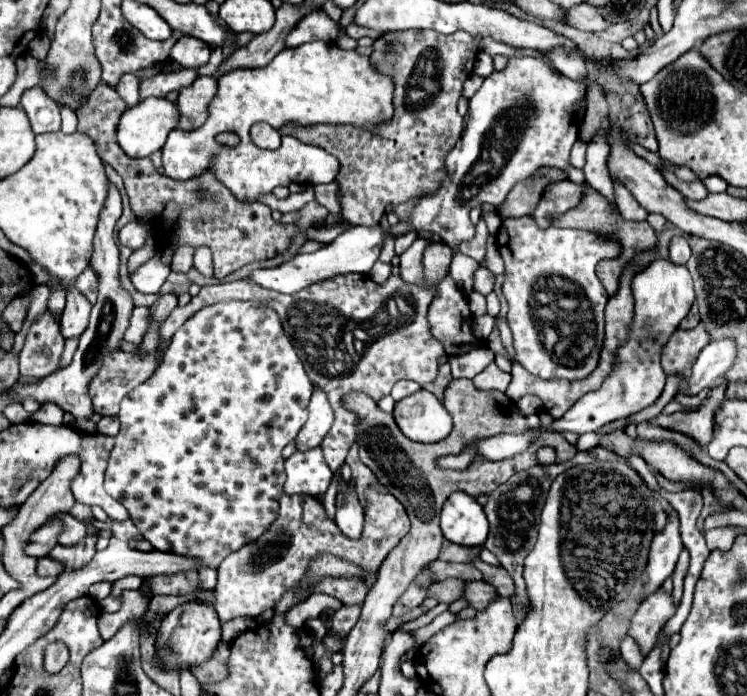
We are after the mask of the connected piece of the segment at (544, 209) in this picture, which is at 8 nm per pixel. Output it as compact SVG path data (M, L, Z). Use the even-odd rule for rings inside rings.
M570 180L548 184L544 196L540 198L540 204L534 210L534 218L536 218L538 226L550 228L552 220L556 220L564 212L576 208L584 198L586 188L588 188L586 184L574 184Z

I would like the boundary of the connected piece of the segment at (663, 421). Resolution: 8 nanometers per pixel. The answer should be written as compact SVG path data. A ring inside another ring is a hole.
M726 382L718 388L710 390L710 396L702 402L698 412L676 412L676 414L658 414L656 418L648 420L652 426L660 426L666 430L674 430L680 434L690 436L696 444L702 448L708 446L712 438L712 420L714 420L714 410L720 406L724 400L726 392Z

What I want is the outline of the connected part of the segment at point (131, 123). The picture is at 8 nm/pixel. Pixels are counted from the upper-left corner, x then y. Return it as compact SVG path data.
M146 98L146 100L138 102L136 106L126 108L124 114L120 116L120 122L118 122L118 144L132 158L150 156L150 154L158 152L164 146L170 130L176 128L176 122L178 122L176 104L168 102L166 98Z

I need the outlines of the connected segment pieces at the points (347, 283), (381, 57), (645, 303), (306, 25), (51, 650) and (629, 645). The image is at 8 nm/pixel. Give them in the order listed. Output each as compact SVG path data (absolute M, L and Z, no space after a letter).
M440 242L440 244L426 246L426 250L424 250L424 280L420 284L404 282L400 274L392 274L384 284L376 284L368 274L344 274L344 276L334 276L334 278L328 278L324 282L312 284L306 290L300 290L298 294L278 294L274 290L262 290L260 286L254 286L252 282L246 282L246 280L204 286L186 306L176 306L176 310L160 324L160 338L158 340L160 340L160 346L164 342L170 342L174 332L190 316L194 316L204 306L212 306L216 302L250 300L250 302L262 302L262 304L270 306L278 314L286 336L290 336L290 342L292 342L294 350L298 352L298 358L302 360L304 370L306 370L312 386L318 388L318 390L314 390L310 406L308 406L308 422L300 428L300 432L294 440L296 450L310 450L310 448L320 446L326 464L330 466L332 472L336 472L344 464L346 454L356 438L356 418L348 410L342 410L342 404L340 404L344 394L348 394L350 390L358 390L358 392L370 394L370 398L374 398L378 402L382 396L390 394L390 388L398 380L414 380L418 384L428 384L436 378L438 358L444 356L444 350L442 350L442 344L436 342L436 338L430 334L426 312L428 312L430 302L438 294L440 280L446 278L446 274L450 270L452 256L454 256L454 248L450 248L448 244Z
M402 30L402 32L388 32L382 38L378 38L372 46L374 52L370 56L372 64L378 68L378 72L388 74L394 78L394 118L388 124L378 126L376 132L358 130L354 126L286 126L286 130L274 130L266 124L254 124L252 126L252 140L260 148L278 148L278 140L284 134L294 134L298 140L306 144L322 146L326 152L334 154L340 160L340 172L336 182L340 184L340 202L342 202L342 218L350 222L352 226L358 224L378 224L388 204L400 204L410 198L418 198L418 194L426 194L426 190L434 190L438 182L442 182L442 162L446 154L454 148L458 142L464 120L456 112L456 104L462 92L462 84L466 78L474 72L474 62L478 54L478 42L480 38L470 38L470 34L454 32L450 36L438 34L434 30Z
M654 260L646 270L638 272L632 278L632 294L636 304L634 320L630 324L628 340L614 352L612 372L606 376L598 390L584 394L560 420L554 420L556 432L594 432L604 424L622 420L652 406L660 398L666 382L666 372L660 364L660 354L664 344L670 340L678 324L688 316L692 308L692 276L686 266L672 264L670 260Z
M322 10L306 14L298 26L286 36L284 48L296 48L314 40L336 40L338 24L334 24Z
M52 642L46 648L46 658L44 658L44 668L48 674L58 674L66 662L68 662L68 648L62 642Z
M630 636L624 638L624 642L620 642L620 652L622 652L622 658L630 664L630 668L638 670L640 664L644 662L644 656L642 652L634 646L634 640L630 640Z

